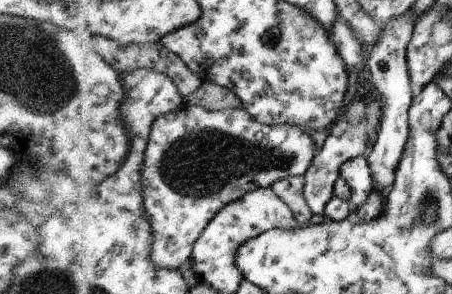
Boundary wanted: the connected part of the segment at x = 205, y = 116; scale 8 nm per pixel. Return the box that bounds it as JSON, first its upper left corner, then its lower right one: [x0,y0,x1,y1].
[142,104,318,270]

